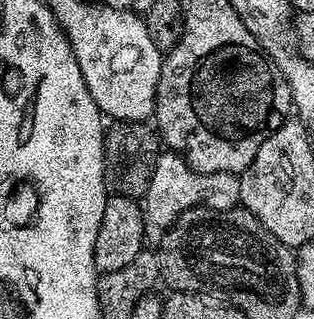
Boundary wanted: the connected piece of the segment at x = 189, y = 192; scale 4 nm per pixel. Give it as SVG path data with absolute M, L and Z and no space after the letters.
M174 153L160 154L155 162L153 177L141 206L148 224L158 229L171 227L185 213L194 207L208 207L211 211L228 211L240 206L241 185L239 175L233 173L201 173L195 171L182 155Z

